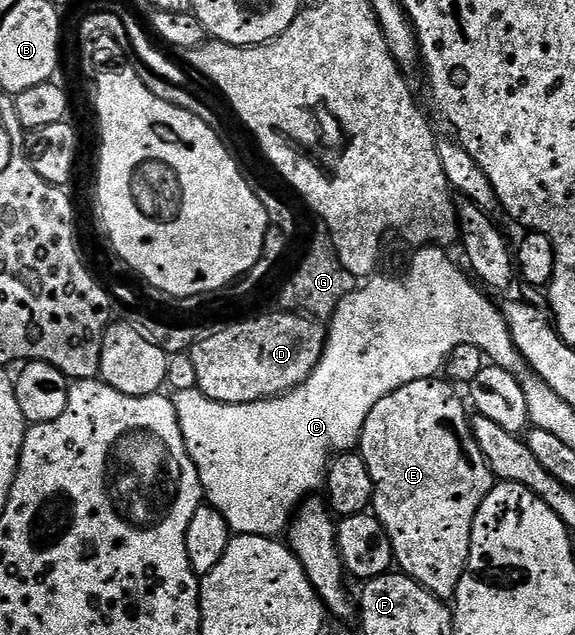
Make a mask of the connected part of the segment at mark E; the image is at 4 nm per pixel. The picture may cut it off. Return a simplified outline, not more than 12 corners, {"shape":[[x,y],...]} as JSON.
{"shape":[[410,382],[358,445],[399,571],[451,601],[494,477],[459,392]]}

